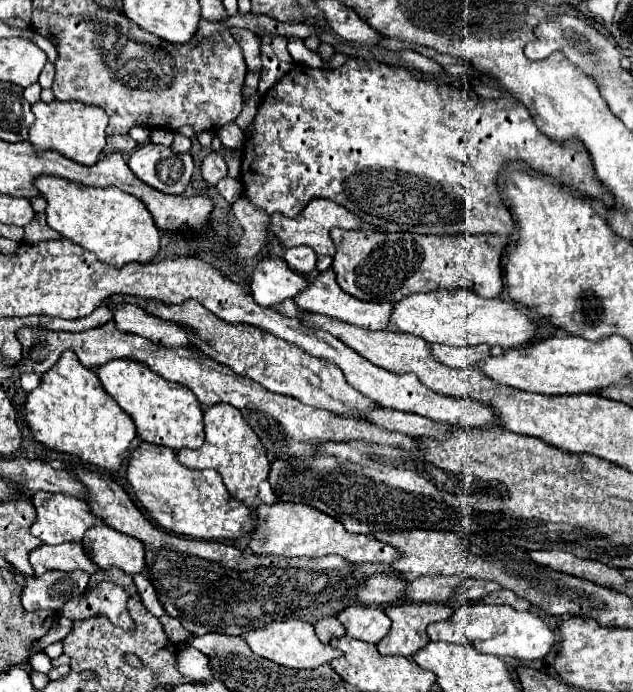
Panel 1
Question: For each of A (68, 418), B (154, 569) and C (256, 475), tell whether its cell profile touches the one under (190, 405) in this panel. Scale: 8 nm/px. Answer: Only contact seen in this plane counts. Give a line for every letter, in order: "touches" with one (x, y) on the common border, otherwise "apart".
A: touches (118, 405)
B: apart
C: touches (203, 433)

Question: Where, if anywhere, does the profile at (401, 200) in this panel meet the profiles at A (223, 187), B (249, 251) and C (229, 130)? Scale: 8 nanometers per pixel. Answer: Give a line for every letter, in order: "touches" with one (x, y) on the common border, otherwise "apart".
A: touches (241, 186)
B: touches (255, 205)
C: touches (242, 143)

